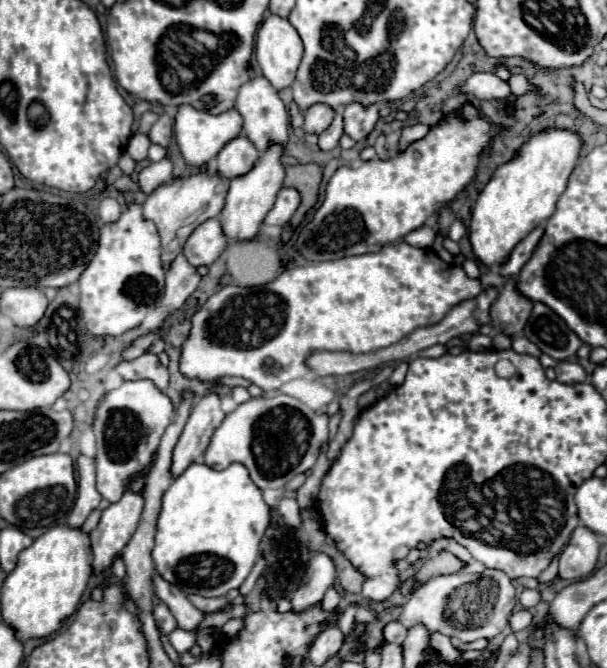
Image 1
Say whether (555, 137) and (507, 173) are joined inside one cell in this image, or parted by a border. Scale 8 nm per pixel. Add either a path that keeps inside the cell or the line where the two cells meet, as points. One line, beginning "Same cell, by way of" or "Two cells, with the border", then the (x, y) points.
Same cell, by way of (536, 162)

